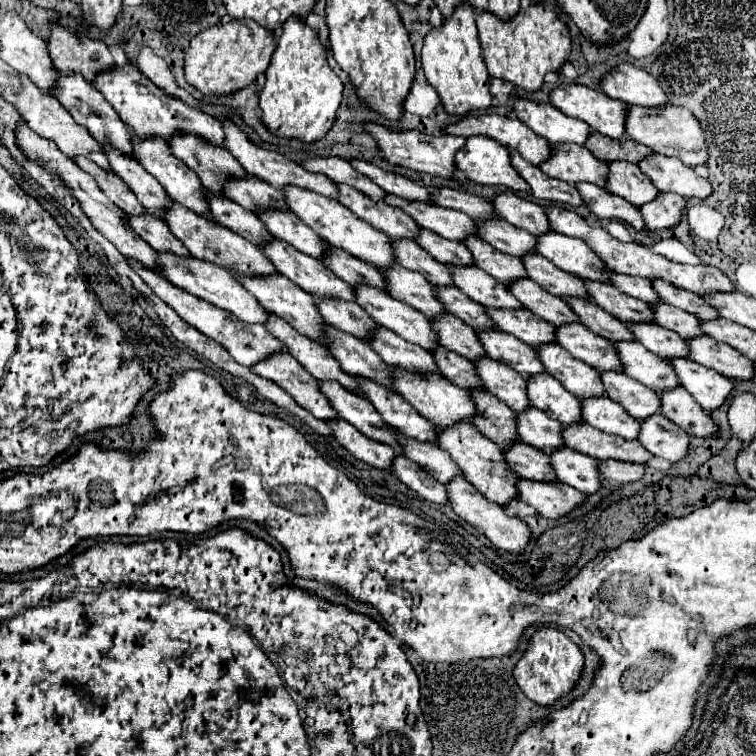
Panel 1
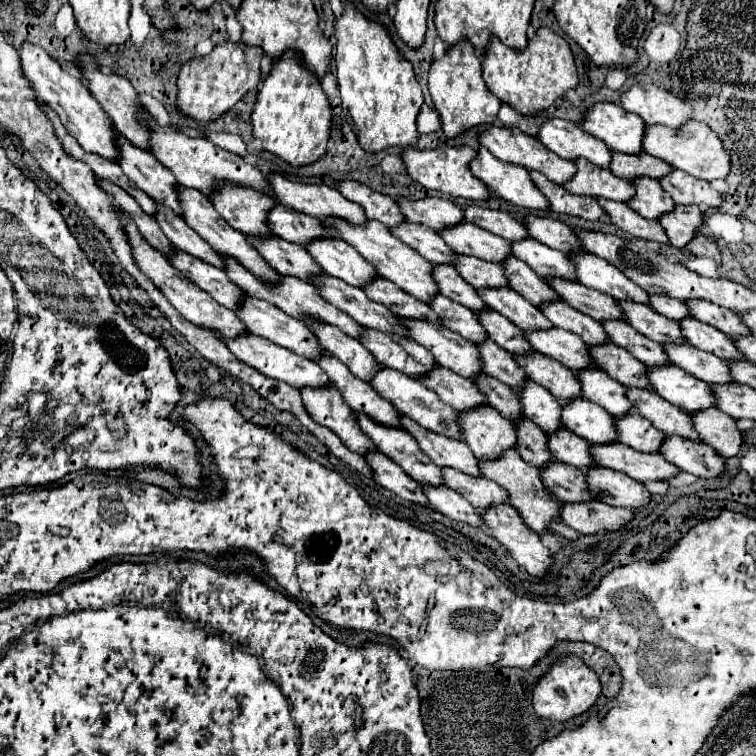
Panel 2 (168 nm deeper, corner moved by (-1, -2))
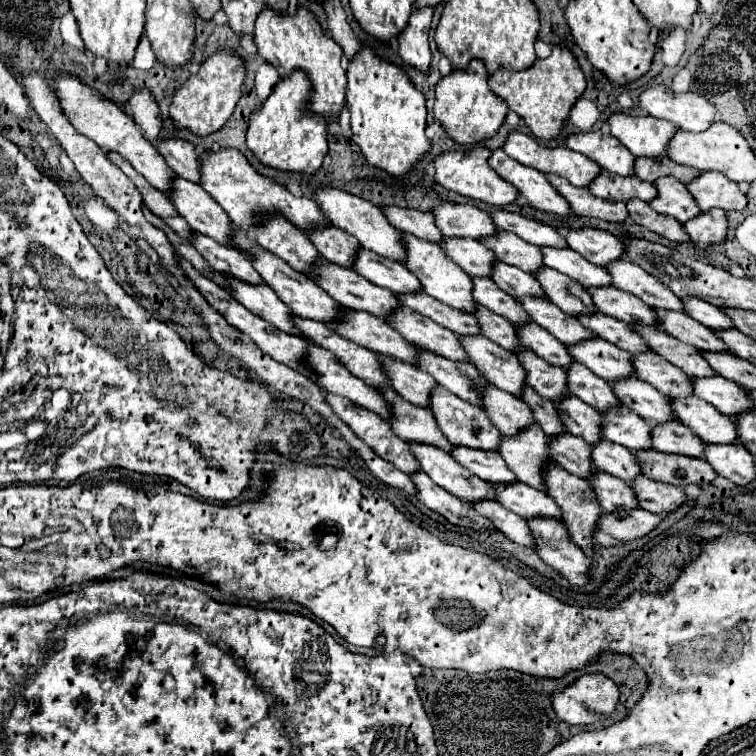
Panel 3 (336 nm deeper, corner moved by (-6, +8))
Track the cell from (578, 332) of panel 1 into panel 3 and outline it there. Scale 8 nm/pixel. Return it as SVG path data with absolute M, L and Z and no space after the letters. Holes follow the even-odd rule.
M644 352L638 354L634 362L636 378L652 384L658 392L672 398L692 396L692 380L662 356L654 352Z

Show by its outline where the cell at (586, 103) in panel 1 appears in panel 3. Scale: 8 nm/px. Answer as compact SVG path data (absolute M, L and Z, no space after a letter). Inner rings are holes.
M612 114L608 118L610 134L618 138L634 156L662 158L678 128L672 122L648 114Z

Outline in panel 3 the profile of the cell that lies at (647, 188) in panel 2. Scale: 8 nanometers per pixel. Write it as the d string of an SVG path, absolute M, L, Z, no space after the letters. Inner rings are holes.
M664 176L656 180L656 188L658 188L658 198L650 202L650 206L656 212L668 214L682 224L686 224L688 220L696 218L702 212L698 204L692 200L692 194L688 192L688 188L680 184L680 180L672 176Z

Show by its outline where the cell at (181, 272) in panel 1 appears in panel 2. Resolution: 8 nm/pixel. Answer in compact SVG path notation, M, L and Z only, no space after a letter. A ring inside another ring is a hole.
M245 294L239 310L235 312L239 314L239 320L243 320L245 328L251 330L251 334L263 336L283 348L295 350L295 354L301 354L309 360L319 358L319 354L323 352L311 330L301 320L283 314L283 310L265 300Z

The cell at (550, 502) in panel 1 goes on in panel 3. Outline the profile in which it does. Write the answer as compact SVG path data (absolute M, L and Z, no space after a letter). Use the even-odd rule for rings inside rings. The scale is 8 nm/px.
M642 508L624 514L604 514L598 522L598 530L610 534L618 540L638 540L658 528L662 518L658 514L646 512Z

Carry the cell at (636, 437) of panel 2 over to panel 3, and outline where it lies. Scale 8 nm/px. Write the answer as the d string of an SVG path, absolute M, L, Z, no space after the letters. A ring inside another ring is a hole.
M666 422L654 426L652 444L658 452L672 452L692 458L704 458L704 448L706 448L706 442L700 440L682 422Z

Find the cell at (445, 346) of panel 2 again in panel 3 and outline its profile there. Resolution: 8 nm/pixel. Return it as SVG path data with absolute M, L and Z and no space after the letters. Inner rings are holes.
M464 336L460 342L472 364L490 384L496 384L496 388L504 392L512 392L512 396L520 396L520 388L524 388L526 380L524 368L520 368L516 354L500 348L484 336Z

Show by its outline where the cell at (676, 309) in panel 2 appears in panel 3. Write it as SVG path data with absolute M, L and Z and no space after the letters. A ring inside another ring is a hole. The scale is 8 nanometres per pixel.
M684 298L684 310L688 316L692 316L694 320L702 322L706 328L714 330L714 332L722 332L722 330L730 330L734 328L732 320L724 314L722 308L716 308L704 300L698 298Z

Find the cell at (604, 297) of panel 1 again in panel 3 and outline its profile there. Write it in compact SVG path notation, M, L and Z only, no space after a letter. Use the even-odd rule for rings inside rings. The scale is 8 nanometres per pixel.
M656 310L656 314L660 316L660 328L672 338L694 344L704 352L730 352L728 346L716 336L716 332L704 328L704 324L700 324L698 320L692 320L690 316L672 310Z

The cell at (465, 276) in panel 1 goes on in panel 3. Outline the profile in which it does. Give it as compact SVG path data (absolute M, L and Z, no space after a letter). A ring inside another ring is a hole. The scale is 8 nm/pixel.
M522 298L520 304L536 324L554 334L562 344L578 344L578 340L588 340L588 336L596 336L592 330L584 328L576 318L556 308L556 304L552 304L550 300Z

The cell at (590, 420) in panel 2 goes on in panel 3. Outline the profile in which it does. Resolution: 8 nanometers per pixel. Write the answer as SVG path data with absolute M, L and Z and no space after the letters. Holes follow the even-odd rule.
M618 406L604 412L602 434L606 440L612 440L620 446L626 446L638 452L644 448L652 448L650 432L652 432L652 426L646 424L640 416L636 416L626 406Z

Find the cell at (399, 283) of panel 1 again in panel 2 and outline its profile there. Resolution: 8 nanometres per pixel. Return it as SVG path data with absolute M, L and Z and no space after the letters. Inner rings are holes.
M435 294L435 298L431 298L431 302L427 302L427 304L435 310L435 314L439 314L439 320L443 326L461 334L463 338L467 338L475 344L479 344L487 338L477 316L469 308L461 306L459 302L453 302L453 300L445 298L443 294Z

